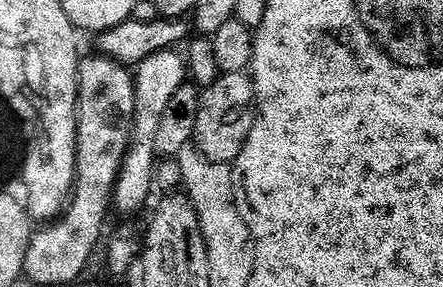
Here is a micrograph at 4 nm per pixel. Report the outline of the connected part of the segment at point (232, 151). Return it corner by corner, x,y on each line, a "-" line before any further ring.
246,72
220,73
213,83
202,86
193,123
193,144
201,156
217,163
234,162
255,122
255,82

